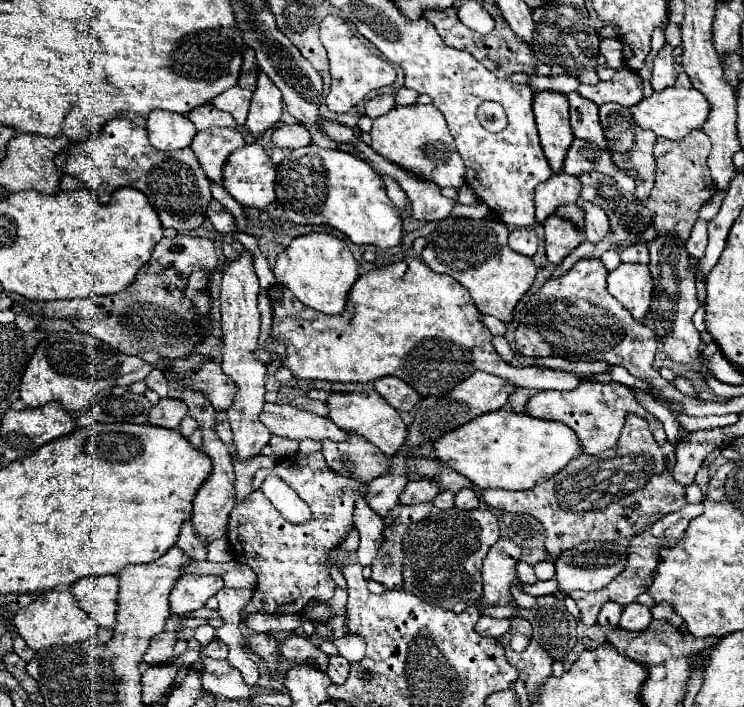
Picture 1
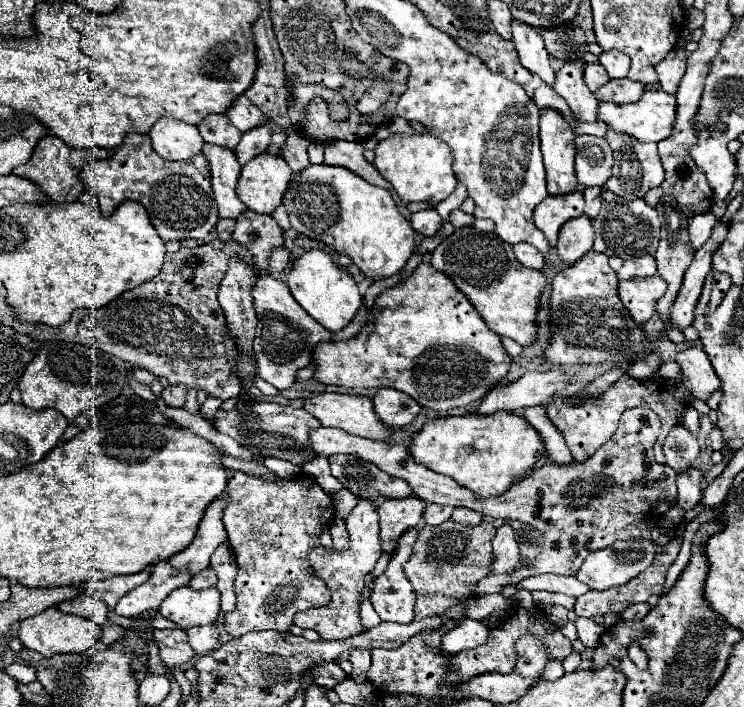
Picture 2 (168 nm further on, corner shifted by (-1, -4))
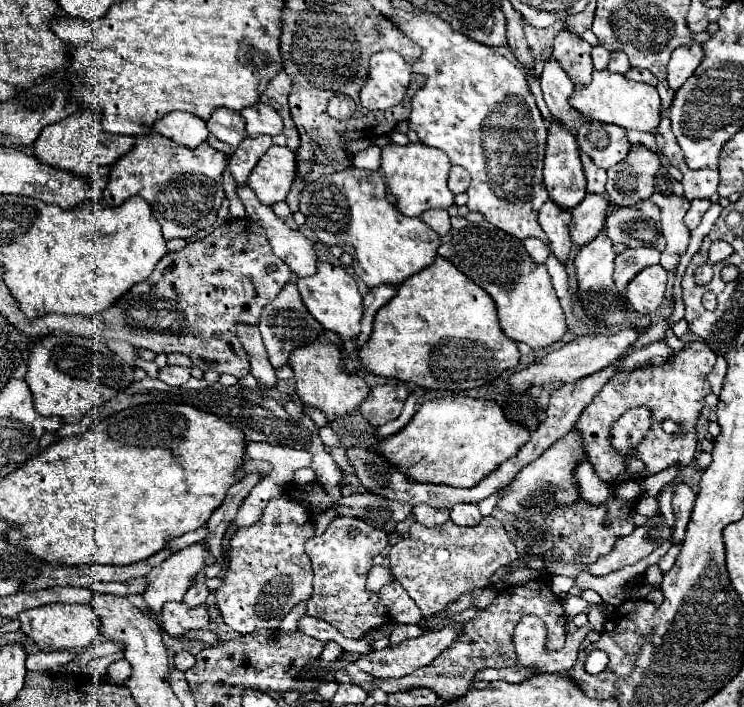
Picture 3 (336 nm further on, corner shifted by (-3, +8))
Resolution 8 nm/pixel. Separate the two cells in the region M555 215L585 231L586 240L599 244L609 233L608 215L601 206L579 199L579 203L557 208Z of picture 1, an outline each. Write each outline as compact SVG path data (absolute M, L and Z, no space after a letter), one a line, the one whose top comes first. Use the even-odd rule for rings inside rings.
M579 199L580 208L584 212L584 228L586 240L599 244L609 233L608 215L601 206Z
M579 203L572 205L565 205L557 208L555 215L569 220L569 223L576 224L577 228L584 228L584 212L583 208L580 208Z

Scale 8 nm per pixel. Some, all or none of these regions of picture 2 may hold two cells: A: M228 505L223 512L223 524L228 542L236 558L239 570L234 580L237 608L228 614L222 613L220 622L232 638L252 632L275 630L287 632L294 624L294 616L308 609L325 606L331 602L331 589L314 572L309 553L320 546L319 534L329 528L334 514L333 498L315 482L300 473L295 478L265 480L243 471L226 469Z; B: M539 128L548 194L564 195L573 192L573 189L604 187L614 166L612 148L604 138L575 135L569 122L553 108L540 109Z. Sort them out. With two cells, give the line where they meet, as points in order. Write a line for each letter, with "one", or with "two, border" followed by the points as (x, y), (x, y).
A: one
B: two, border (576, 135), (574, 139), (573, 167), (574, 176), (579, 187)

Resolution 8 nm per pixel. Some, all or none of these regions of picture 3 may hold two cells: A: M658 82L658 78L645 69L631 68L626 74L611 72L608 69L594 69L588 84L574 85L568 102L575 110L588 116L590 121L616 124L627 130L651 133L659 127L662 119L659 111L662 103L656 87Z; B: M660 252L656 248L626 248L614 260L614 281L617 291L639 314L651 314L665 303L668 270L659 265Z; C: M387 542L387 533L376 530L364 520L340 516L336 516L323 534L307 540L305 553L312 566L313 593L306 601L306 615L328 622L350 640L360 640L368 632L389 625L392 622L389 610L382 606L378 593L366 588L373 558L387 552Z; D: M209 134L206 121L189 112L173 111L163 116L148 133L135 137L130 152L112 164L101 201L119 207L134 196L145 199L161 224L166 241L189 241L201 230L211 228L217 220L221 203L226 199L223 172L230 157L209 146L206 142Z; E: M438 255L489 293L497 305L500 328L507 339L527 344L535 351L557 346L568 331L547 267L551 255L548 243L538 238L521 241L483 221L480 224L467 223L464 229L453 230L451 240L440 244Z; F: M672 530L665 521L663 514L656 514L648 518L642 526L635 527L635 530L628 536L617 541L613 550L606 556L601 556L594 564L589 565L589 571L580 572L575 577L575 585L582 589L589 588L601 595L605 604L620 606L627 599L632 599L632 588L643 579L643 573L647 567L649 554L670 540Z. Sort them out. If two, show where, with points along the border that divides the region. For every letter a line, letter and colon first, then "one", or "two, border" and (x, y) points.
A: two, border (625, 74), (626, 77), (634, 81), (648, 83), (655, 87)
B: two, border (658, 264), (652, 264), (644, 268), (626, 286), (625, 297)
C: one
D: two, border (151, 129), (181, 146), (197, 147), (205, 141)
E: two, border (523, 241), (524, 249), (535, 261), (546, 263)
F: two, border (646, 557), (604, 575), (597, 576), (588, 572)

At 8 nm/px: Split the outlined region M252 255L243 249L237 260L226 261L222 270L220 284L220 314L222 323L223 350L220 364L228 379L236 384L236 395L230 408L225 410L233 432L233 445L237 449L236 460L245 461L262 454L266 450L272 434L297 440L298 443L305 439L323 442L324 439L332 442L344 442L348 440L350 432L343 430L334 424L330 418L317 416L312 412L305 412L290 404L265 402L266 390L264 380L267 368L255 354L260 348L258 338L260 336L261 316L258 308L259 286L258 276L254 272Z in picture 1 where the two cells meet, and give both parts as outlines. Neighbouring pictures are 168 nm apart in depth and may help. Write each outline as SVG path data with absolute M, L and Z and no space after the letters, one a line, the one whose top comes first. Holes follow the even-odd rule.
M243 249L237 260L226 261L222 270L220 284L220 314L222 323L223 350L220 364L228 379L236 384L236 395L230 408L225 410L233 432L233 445L237 449L236 460L245 461L262 454L266 450L272 433L260 420L265 403L266 390L264 380L267 368L255 354L260 348L258 338L260 336L261 316L258 308L259 286L258 276L254 272L252 255Z
M265 402L260 420L274 436L297 440L298 443L305 439L323 442L324 439L332 442L348 440L350 432L334 424L330 418L317 416L312 412L305 412L290 404Z

